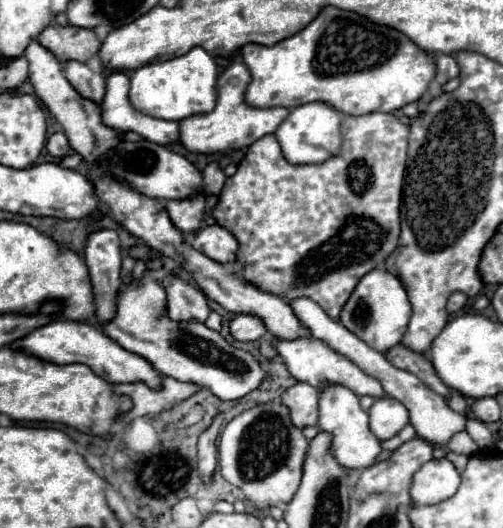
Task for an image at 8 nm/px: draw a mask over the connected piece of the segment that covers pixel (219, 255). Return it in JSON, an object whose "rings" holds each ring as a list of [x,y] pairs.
{"rings":[[[220,225],[202,227],[194,239],[192,247],[216,263],[234,263],[238,251],[238,239]]]}

